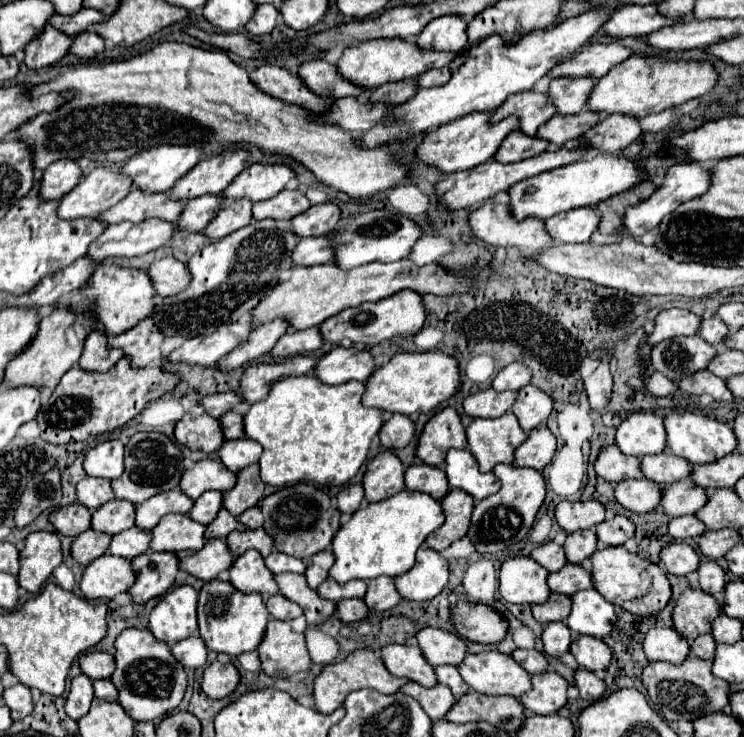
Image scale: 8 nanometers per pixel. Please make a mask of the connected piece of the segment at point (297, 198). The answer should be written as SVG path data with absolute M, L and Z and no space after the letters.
M283 190L269 200L261 200L259 204L253 204L253 218L255 220L265 220L265 218L291 220L297 214L305 212L309 206L311 206L311 202L303 192Z

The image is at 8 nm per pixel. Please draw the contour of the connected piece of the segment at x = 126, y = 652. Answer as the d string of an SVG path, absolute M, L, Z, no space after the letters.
M127 628L115 640L115 662L117 668L111 676L111 682L119 690L117 702L123 710L135 720L155 720L159 716L167 716L173 712L183 700L183 692L187 686L187 674L183 666L171 656L169 646L153 638L147 628Z

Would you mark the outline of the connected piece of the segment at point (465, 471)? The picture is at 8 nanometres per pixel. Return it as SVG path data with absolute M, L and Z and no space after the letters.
M467 448L449 450L443 466L445 466L449 486L469 492L475 500L483 500L501 488L501 482L493 476L493 472L489 474L479 472L477 460Z

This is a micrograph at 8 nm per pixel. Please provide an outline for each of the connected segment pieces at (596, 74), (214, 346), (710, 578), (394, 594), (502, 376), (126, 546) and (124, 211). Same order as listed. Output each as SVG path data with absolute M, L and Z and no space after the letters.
M619 42L589 44L579 54L575 54L569 60L557 64L549 74L553 78L557 78L557 76L571 76L571 78L589 76L593 80L599 80L615 64L627 60L631 54L633 54L633 50L623 46L623 44L619 44Z
M235 322L235 324L223 324L219 330L215 330L209 336L193 336L183 346L173 350L169 354L169 360L173 362L187 362L187 364L215 364L231 348L237 348L251 332L255 324L251 322Z
M705 560L705 562L699 564L697 574L699 574L701 590L711 594L711 596L715 596L721 602L723 590L725 590L725 570L717 562Z
M381 576L381 578L369 580L367 584L369 584L369 588L367 588L367 594L365 594L363 600L365 600L369 610L383 612L383 610L389 610L389 608L397 606L397 602L401 600L399 592L395 590L393 578Z
M513 362L505 366L501 372L497 372L491 388L499 392L501 390L521 390L523 386L529 384L529 380L531 380L531 370L519 362Z
M133 526L127 532L119 532L111 538L109 554L123 556L123 558L135 558L149 550L149 542L151 542L151 532Z
M135 188L127 198L103 212L99 218L107 224L117 224L125 220L143 222L153 216L175 222L179 220L179 212L183 212L183 204L183 200L167 200L165 192L143 192L141 188Z

